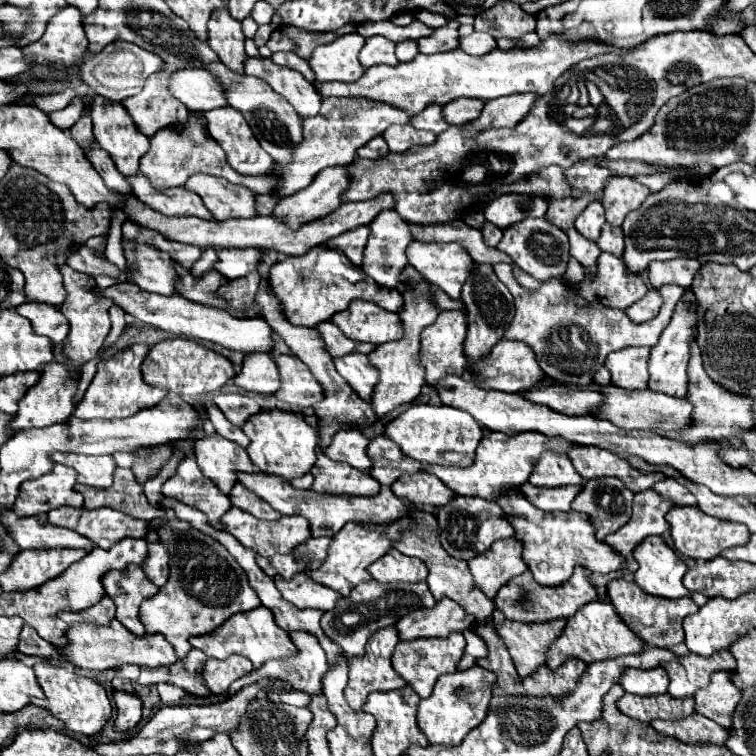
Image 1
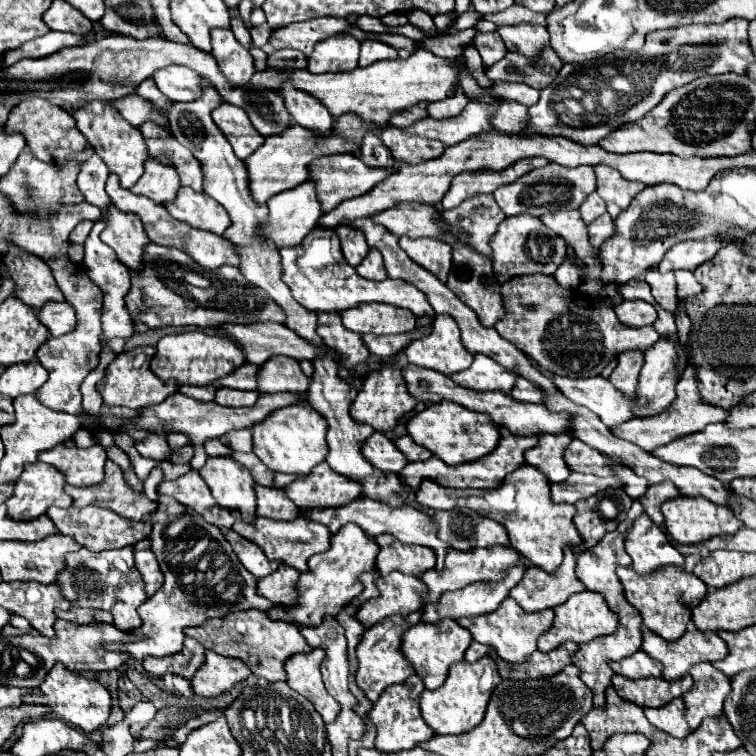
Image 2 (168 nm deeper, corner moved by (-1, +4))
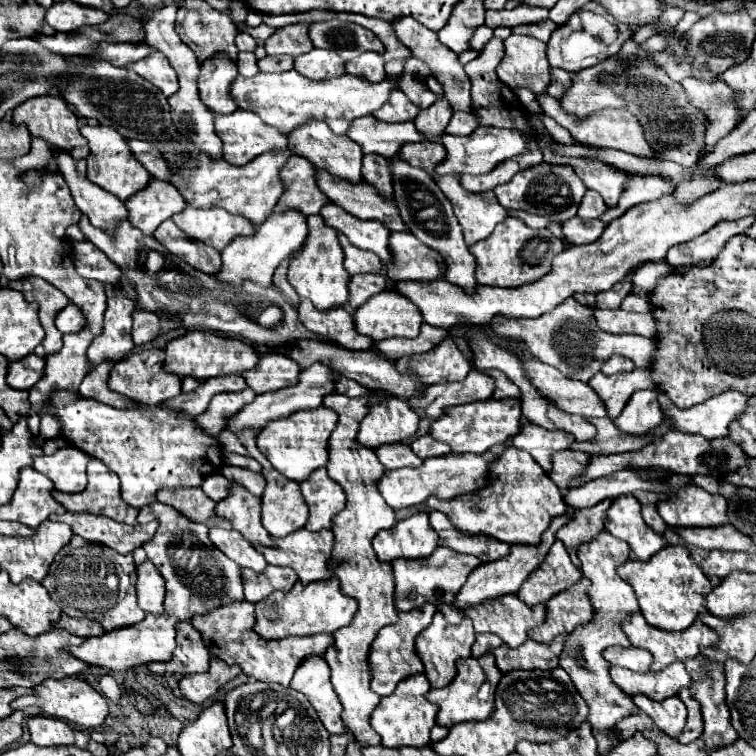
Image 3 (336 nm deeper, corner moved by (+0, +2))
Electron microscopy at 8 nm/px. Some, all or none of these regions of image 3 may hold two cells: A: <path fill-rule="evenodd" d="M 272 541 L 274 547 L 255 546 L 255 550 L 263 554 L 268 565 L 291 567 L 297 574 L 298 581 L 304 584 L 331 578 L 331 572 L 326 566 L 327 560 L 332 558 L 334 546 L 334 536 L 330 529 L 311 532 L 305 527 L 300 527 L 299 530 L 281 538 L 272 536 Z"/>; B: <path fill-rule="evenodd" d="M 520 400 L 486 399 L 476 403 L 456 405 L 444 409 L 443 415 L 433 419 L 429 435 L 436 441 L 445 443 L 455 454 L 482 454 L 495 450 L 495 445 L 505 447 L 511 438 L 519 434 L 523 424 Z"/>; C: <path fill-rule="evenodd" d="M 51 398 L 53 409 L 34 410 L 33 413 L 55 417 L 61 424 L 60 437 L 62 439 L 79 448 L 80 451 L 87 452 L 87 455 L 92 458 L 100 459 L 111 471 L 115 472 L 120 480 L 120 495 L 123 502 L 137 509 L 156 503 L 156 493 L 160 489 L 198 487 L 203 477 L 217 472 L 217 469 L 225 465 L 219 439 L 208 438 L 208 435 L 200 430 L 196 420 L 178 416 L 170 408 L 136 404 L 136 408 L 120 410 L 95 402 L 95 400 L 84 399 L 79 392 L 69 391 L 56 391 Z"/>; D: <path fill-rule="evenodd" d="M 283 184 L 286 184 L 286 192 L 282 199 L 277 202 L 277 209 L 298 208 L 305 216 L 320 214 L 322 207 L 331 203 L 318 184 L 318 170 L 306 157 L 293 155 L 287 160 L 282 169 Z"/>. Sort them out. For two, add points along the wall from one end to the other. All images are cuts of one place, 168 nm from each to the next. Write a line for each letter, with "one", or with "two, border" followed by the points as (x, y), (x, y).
A: one
B: one
C: one
D: one

